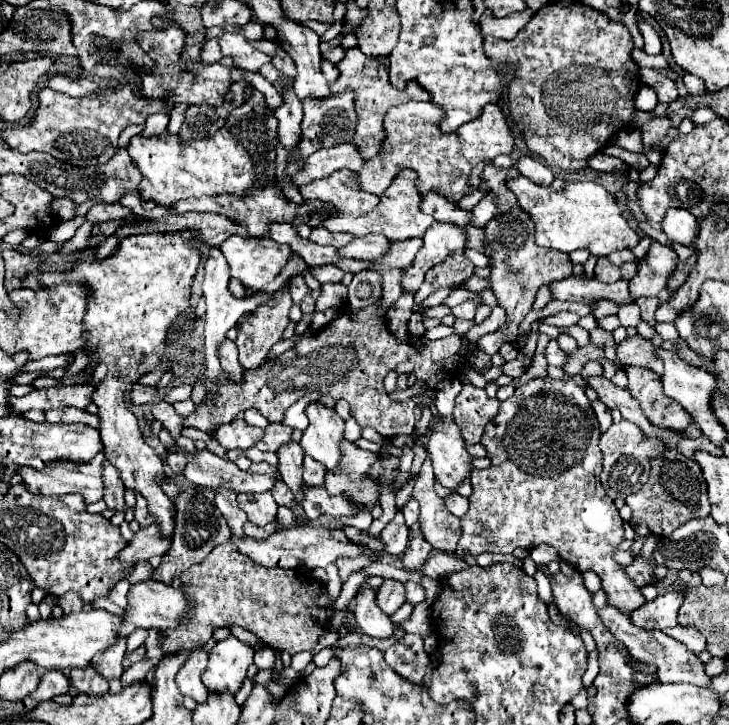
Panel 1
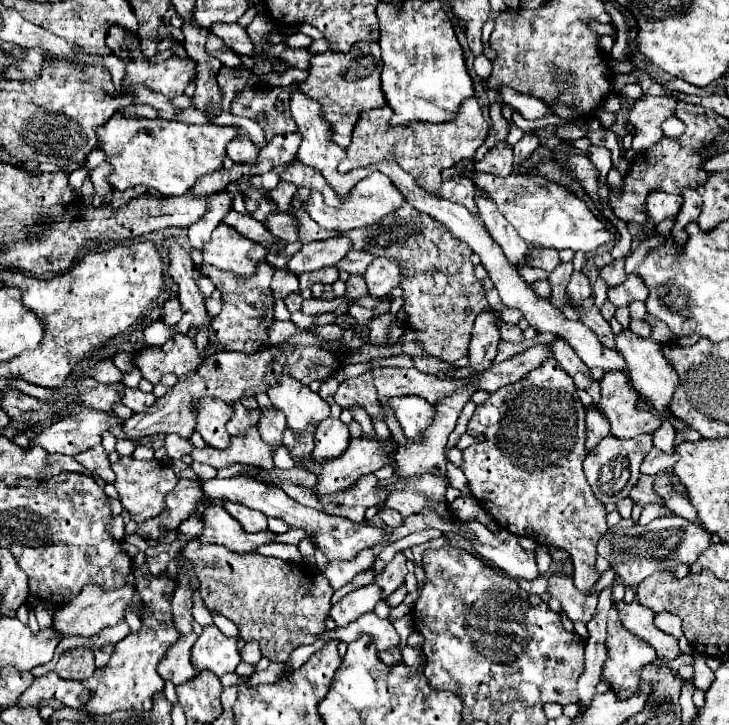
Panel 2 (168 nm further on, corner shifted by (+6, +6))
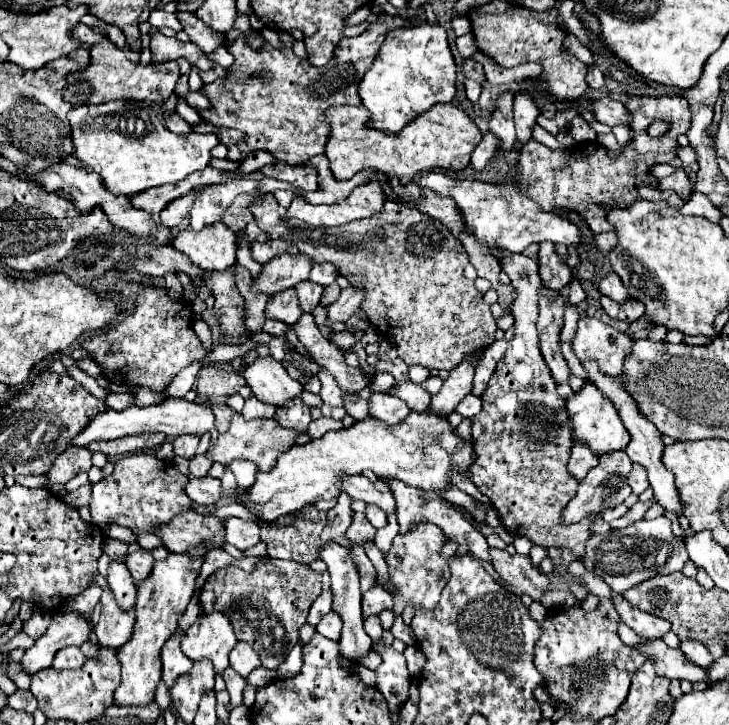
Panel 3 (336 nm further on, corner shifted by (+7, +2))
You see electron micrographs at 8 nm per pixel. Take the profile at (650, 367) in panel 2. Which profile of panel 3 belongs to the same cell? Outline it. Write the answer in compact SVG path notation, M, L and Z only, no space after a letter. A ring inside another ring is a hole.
M596 317L578 321L578 331L572 341L576 357L594 359L606 375L624 375L624 361L632 353L634 341Z

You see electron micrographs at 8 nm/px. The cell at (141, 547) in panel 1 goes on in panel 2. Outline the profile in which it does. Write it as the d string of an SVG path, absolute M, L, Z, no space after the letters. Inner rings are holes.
M179 479L177 487L165 497L167 511L161 513L155 519L149 519L139 525L139 535L151 535L153 539L159 539L159 529L163 527L163 533L177 529L181 521L185 521L193 511L197 511L197 505L203 503L205 497L201 493L201 481L199 479Z

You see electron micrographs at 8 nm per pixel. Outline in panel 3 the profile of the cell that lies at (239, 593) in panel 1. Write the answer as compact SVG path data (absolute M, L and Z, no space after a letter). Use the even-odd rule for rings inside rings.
M272 559L268 563L258 563L256 569L246 577L240 579L240 574L245 573L240 567L224 567L214 572L200 590L200 603L204 613L222 611L240 641L246 641L258 653L262 665L266 669L278 669L284 661L286 653L298 641L298 627L306 623L312 597L298 597L304 591L316 591L316 597L322 593L320 573L314 573L308 565L296 561L282 561ZM250 585L250 587L248 587ZM268 591L268 597L264 595ZM308 599L308 601L306 601Z

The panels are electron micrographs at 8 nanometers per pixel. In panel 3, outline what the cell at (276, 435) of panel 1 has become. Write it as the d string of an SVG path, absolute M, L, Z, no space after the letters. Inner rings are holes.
M214 403L212 411L216 415L216 429L218 433L226 433L230 427L230 419L234 417L234 411L226 403Z

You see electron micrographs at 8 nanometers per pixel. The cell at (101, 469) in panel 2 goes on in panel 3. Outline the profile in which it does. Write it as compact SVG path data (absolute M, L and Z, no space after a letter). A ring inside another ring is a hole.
M68 447L52 465L48 471L50 485L56 483L68 483L72 477L76 477L82 471L90 471L92 467L92 453L82 447Z

